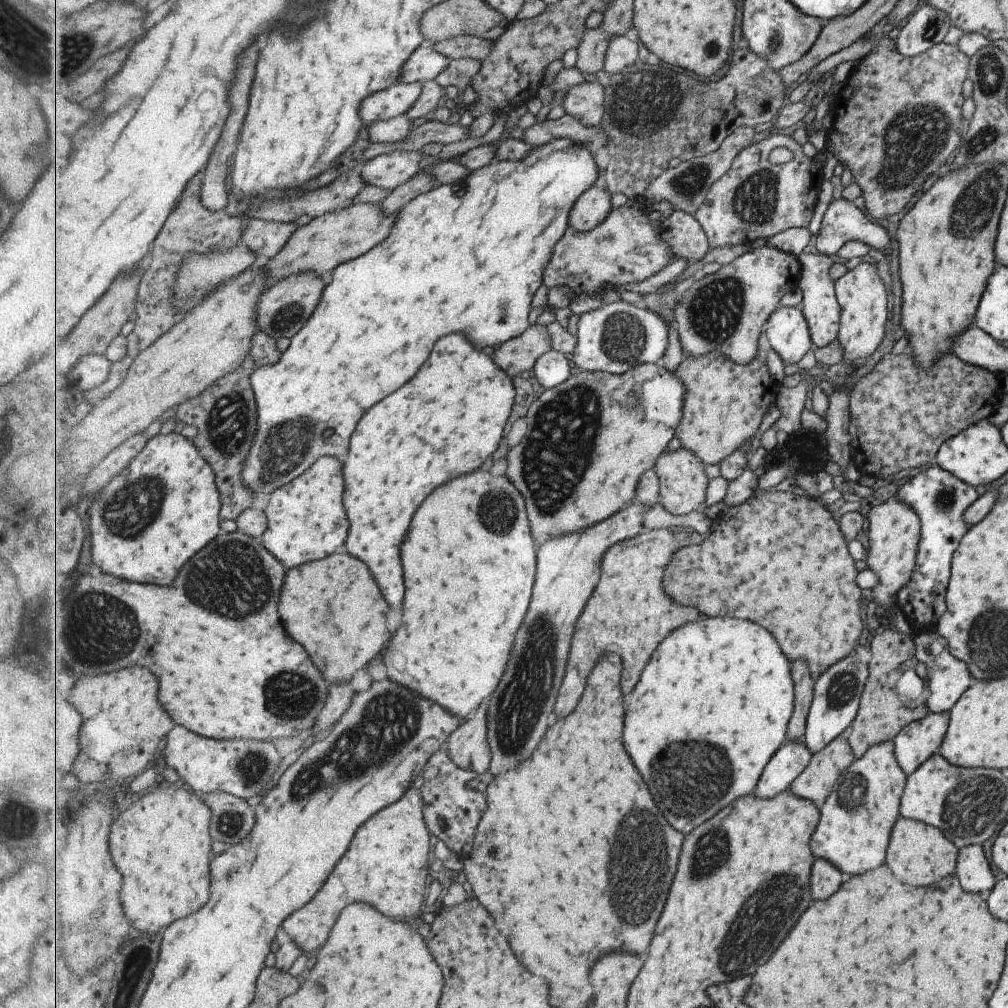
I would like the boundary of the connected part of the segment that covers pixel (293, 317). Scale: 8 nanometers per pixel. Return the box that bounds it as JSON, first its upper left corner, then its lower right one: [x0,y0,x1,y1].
[257,274,329,340]

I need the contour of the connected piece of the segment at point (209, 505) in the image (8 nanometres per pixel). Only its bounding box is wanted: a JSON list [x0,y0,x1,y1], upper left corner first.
[84,433,222,586]

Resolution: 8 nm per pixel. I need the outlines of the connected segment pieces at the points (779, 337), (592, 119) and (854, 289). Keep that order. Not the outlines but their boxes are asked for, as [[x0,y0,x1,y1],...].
[[765,305,813,364],[562,81,605,127],[835,262,887,364]]

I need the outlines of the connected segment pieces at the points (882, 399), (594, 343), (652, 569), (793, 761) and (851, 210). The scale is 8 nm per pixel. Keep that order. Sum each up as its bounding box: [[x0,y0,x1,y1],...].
[[847,354,1003,477],[570,301,669,374],[555,528,707,718],[754,740,813,798],[815,197,891,261]]

